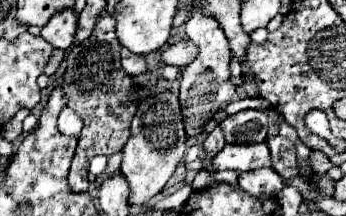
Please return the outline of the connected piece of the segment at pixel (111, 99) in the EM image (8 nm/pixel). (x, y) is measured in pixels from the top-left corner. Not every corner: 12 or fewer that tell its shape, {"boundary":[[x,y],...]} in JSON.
{"boundary":[[115,18],[67,54],[67,106],[83,120],[69,186],[119,152],[137,112]]}

